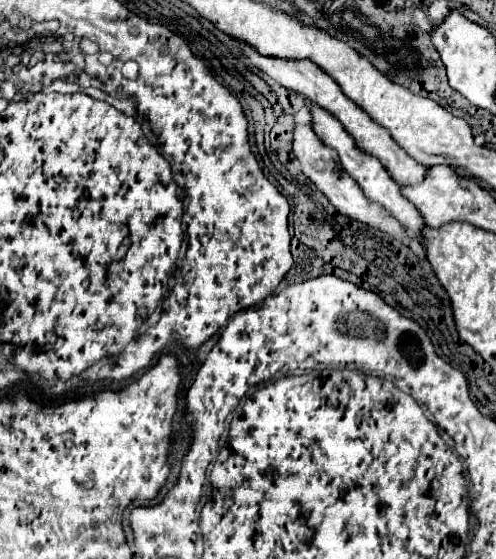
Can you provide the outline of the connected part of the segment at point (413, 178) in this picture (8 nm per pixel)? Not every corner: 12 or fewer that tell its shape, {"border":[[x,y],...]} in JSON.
{"border":[[236,45],[258,69],[328,109],[400,187],[428,167],[342,93],[310,59],[266,57]]}

